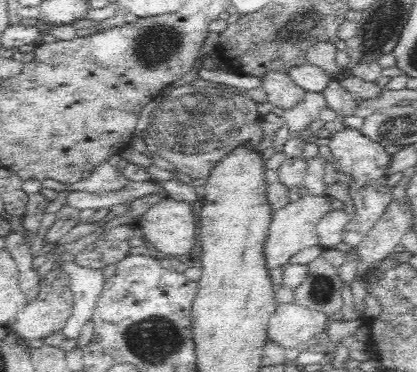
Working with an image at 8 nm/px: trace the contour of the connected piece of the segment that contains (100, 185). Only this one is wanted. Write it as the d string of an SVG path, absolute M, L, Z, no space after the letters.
M107 162L95 167L95 171L91 173L89 179L70 184L70 189L94 193L95 195L105 195L105 193L123 191L123 189L129 187L129 183L132 183L132 181L125 177L121 168Z

